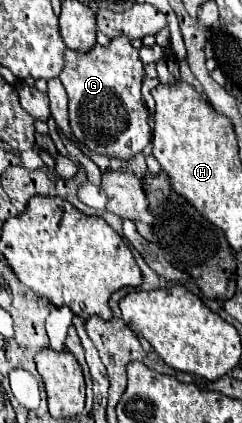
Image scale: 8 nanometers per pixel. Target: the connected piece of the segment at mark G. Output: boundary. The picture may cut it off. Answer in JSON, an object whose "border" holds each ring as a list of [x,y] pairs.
{"border":[[[118,37],[110,47],[96,45],[90,53],[76,53],[72,49],[64,55],[66,65],[60,81],[68,93],[70,127],[72,133],[88,149],[128,161],[150,143],[148,111],[142,103],[142,77],[144,67],[138,59],[138,49],[130,45],[128,37]]]}

